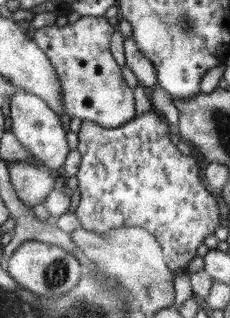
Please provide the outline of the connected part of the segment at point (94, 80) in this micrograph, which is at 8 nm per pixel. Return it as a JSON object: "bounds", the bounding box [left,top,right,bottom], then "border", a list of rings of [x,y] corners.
{"bounds":[34,16,136,128],"border":[[[82,16],[76,22],[72,24],[66,24],[64,26],[59,27],[56,25],[44,26],[36,30],[34,41],[38,43],[38,47],[42,49],[42,52],[50,59],[52,66],[56,69],[56,75],[58,75],[58,79],[60,79],[60,94],[64,97],[64,114],[68,114],[70,117],[80,118],[80,120],[92,121],[93,123],[99,124],[104,128],[116,128],[120,125],[127,123],[129,120],[132,120],[136,116],[135,108],[135,99],[133,94],[133,88],[128,86],[128,83],[124,80],[122,76],[120,65],[114,60],[113,54],[110,50],[110,42],[112,35],[114,34],[114,25],[108,23],[108,19],[102,16]]]}

